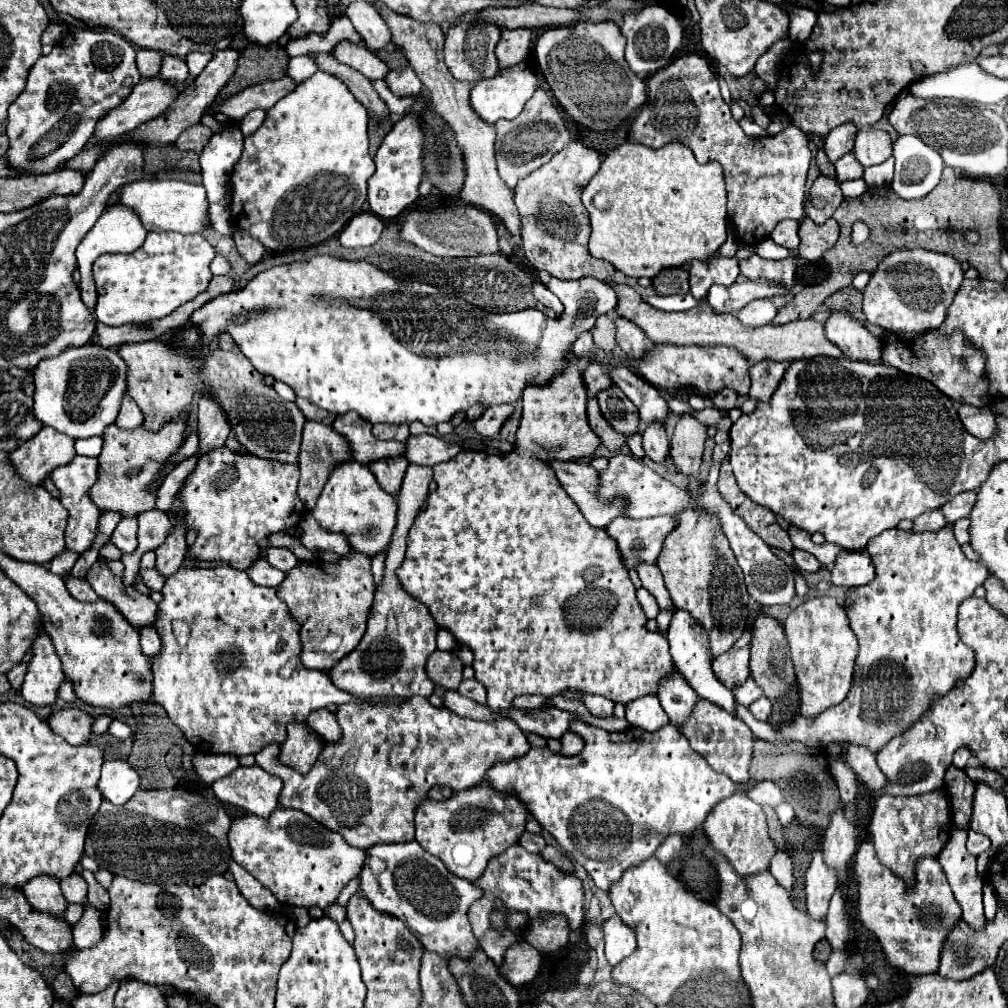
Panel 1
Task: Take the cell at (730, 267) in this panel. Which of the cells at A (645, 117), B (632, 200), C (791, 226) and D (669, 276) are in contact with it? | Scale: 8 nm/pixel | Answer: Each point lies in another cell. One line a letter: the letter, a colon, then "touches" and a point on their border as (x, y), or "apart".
A: touches (746, 244)
B: touches (703, 262)
C: apart
D: touches (688, 279)

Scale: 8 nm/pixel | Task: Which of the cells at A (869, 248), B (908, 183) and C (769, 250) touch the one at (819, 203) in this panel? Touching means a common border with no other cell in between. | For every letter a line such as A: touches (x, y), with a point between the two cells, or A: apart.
A: touches (838, 207)
B: apart
C: apart

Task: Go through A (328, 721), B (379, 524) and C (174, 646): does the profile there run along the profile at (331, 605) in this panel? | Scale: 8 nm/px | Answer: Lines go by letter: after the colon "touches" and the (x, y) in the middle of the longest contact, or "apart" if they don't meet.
A: apart
B: touches (362, 552)
C: touches (298, 632)

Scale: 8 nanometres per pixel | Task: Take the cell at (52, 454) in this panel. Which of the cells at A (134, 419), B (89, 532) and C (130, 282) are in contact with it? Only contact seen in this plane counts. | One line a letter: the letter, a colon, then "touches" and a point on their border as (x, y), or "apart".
A: apart
B: touches (63, 464)
C: apart

